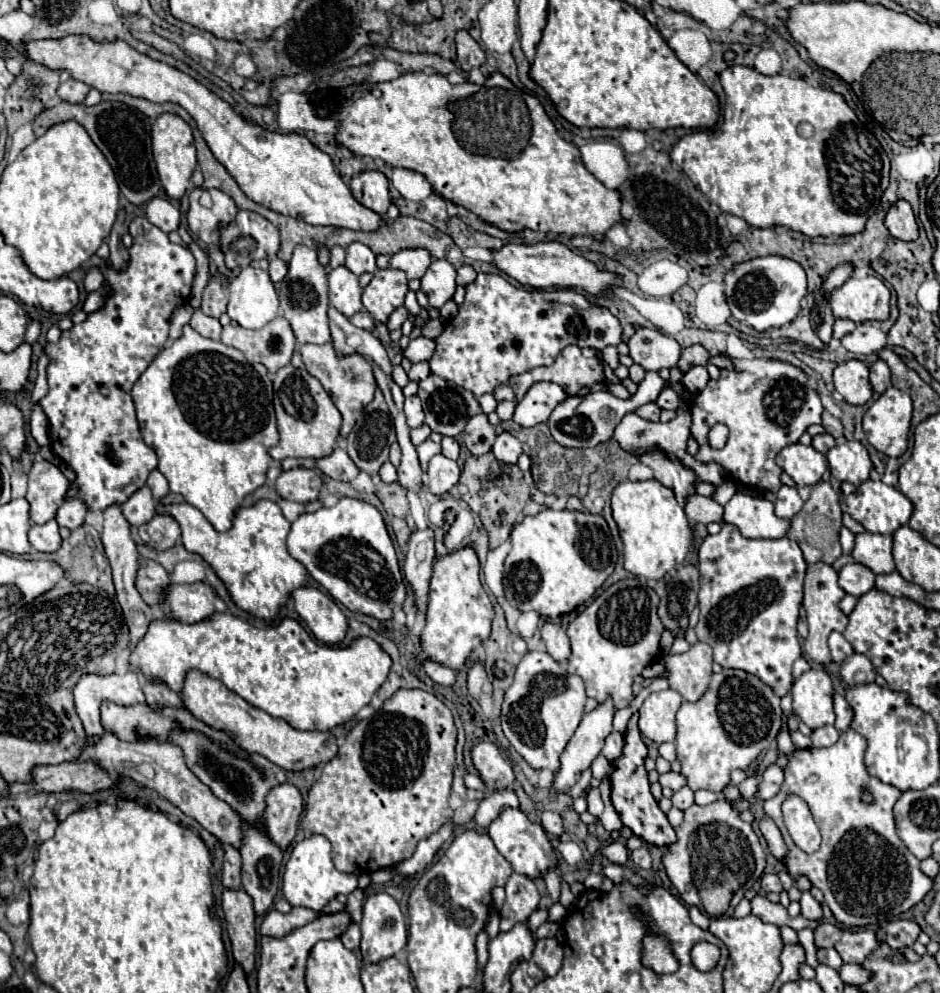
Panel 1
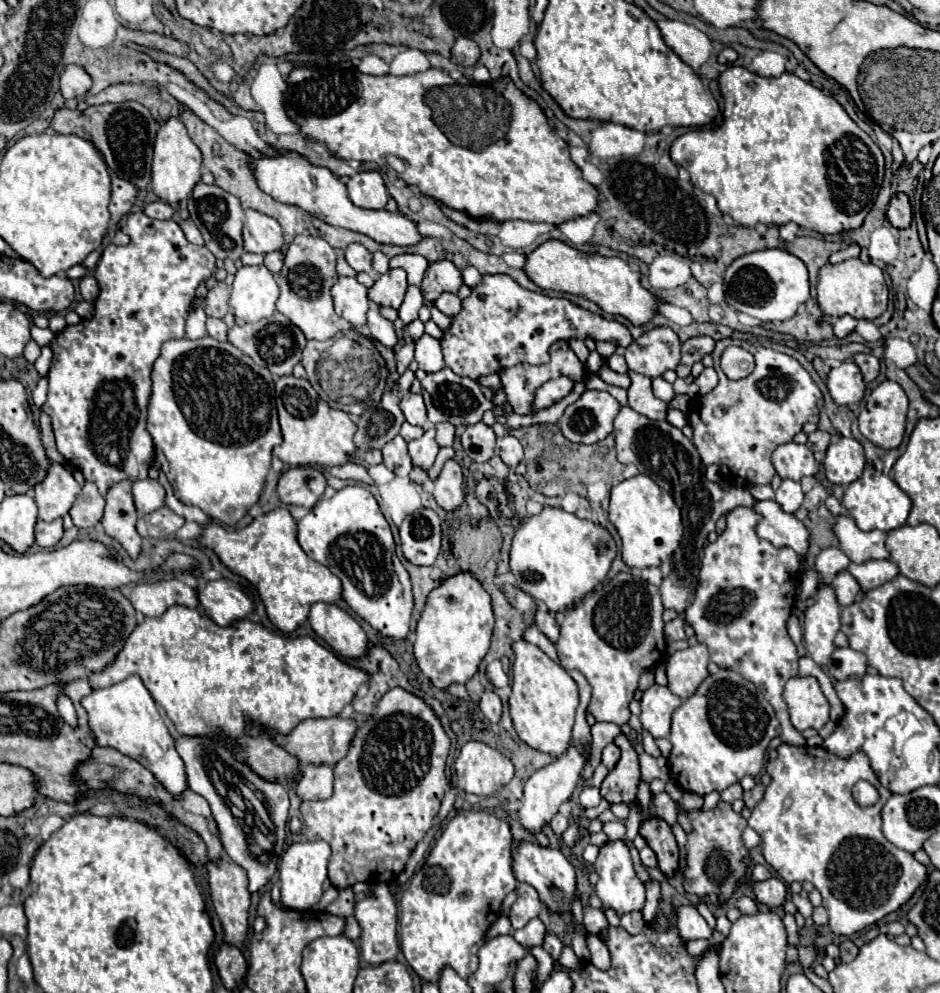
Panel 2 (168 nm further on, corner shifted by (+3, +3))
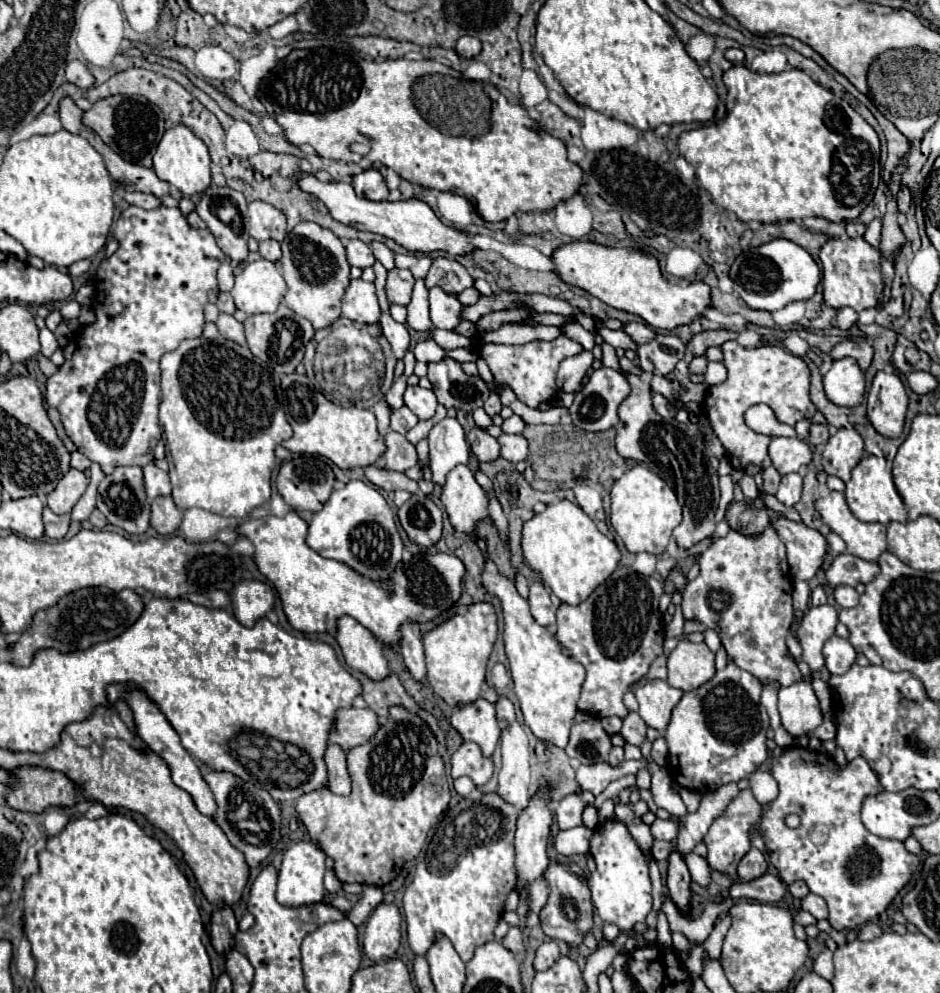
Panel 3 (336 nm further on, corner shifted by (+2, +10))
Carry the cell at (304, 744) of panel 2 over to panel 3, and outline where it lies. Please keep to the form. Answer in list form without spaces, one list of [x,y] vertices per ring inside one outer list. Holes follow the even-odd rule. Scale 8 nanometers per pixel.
[[[341,708],[335,714],[335,726],[331,730],[329,742],[339,744],[343,750],[351,750],[353,746],[365,744],[379,726],[379,716],[365,708]]]

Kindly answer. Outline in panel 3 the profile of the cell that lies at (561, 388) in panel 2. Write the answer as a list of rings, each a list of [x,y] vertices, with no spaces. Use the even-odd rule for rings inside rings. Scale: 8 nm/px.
[[[581,352],[577,356],[565,358],[557,372],[557,386],[563,392],[577,392],[581,388],[581,380],[587,374],[587,370],[593,364],[593,356],[589,358],[589,352]]]

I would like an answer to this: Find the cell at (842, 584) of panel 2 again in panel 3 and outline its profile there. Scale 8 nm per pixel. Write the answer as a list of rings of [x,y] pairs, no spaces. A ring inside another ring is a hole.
[[[839,586],[839,588],[835,588],[833,596],[835,596],[835,600],[837,600],[837,604],[841,608],[853,608],[859,602],[859,594],[851,586]]]

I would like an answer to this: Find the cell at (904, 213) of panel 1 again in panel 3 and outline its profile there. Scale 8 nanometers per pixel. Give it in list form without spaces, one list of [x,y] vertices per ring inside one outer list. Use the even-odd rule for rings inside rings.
[[[901,184],[899,192],[897,192],[897,206],[899,206],[899,212],[907,212],[909,210],[909,204],[911,204],[911,192],[905,184]]]

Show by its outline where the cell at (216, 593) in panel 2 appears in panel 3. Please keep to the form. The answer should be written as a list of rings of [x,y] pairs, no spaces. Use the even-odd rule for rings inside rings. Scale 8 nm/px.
[[[245,580],[231,590],[231,610],[243,626],[253,626],[275,604],[275,590],[265,582]]]

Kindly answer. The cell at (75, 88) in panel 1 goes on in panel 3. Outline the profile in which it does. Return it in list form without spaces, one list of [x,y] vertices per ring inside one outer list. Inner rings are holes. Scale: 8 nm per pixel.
[[[81,60],[69,62],[67,68],[65,68],[65,74],[67,74],[67,80],[69,80],[71,84],[75,84],[77,88],[81,88],[81,90],[91,88],[93,82],[95,82],[95,78],[91,76],[91,72],[87,70],[87,66],[85,66]]]

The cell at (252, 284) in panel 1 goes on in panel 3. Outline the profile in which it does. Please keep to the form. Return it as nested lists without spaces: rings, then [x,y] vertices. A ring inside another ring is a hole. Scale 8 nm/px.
[[[261,258],[243,268],[235,278],[231,296],[235,298],[237,310],[251,314],[275,312],[281,298],[285,296],[285,280],[273,262]]]

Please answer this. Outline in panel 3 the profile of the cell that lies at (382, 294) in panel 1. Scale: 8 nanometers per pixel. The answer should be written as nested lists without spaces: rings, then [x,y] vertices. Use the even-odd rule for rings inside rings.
[[[393,268],[387,276],[387,298],[389,298],[389,302],[407,306],[411,300],[413,284],[415,284],[415,278],[409,270]]]

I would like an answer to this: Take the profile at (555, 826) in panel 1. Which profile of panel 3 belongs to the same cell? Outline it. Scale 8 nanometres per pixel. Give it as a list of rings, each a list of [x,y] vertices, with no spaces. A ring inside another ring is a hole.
[[[579,794],[565,796],[559,804],[559,808],[555,810],[555,818],[557,818],[557,824],[561,830],[583,826],[581,814],[583,814],[583,800]]]

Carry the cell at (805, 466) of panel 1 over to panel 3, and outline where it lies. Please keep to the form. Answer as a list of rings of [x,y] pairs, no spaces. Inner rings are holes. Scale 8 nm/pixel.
[[[773,438],[769,444],[769,456],[777,472],[791,474],[811,462],[811,448],[799,438]]]

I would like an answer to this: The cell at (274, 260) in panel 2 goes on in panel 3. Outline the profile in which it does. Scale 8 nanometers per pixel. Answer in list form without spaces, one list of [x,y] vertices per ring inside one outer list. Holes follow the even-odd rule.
[[[265,240],[265,242],[259,242],[259,254],[265,258],[265,260],[271,260],[271,262],[277,262],[281,258],[281,246],[273,240]]]

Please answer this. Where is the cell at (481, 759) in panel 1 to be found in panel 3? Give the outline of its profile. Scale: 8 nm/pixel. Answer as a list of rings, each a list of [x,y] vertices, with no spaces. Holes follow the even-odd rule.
[[[475,742],[461,744],[451,756],[451,776],[469,776],[477,786],[483,786],[493,774],[493,760],[485,758]]]

